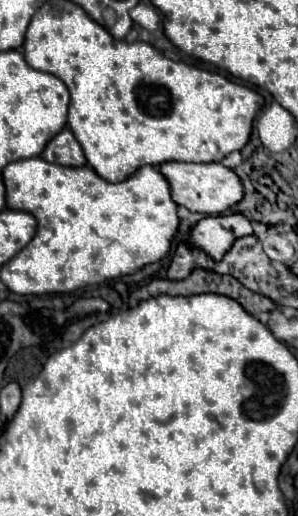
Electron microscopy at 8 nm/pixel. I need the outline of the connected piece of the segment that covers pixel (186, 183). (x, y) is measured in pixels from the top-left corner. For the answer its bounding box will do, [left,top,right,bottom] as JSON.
[159,162,243,214]

